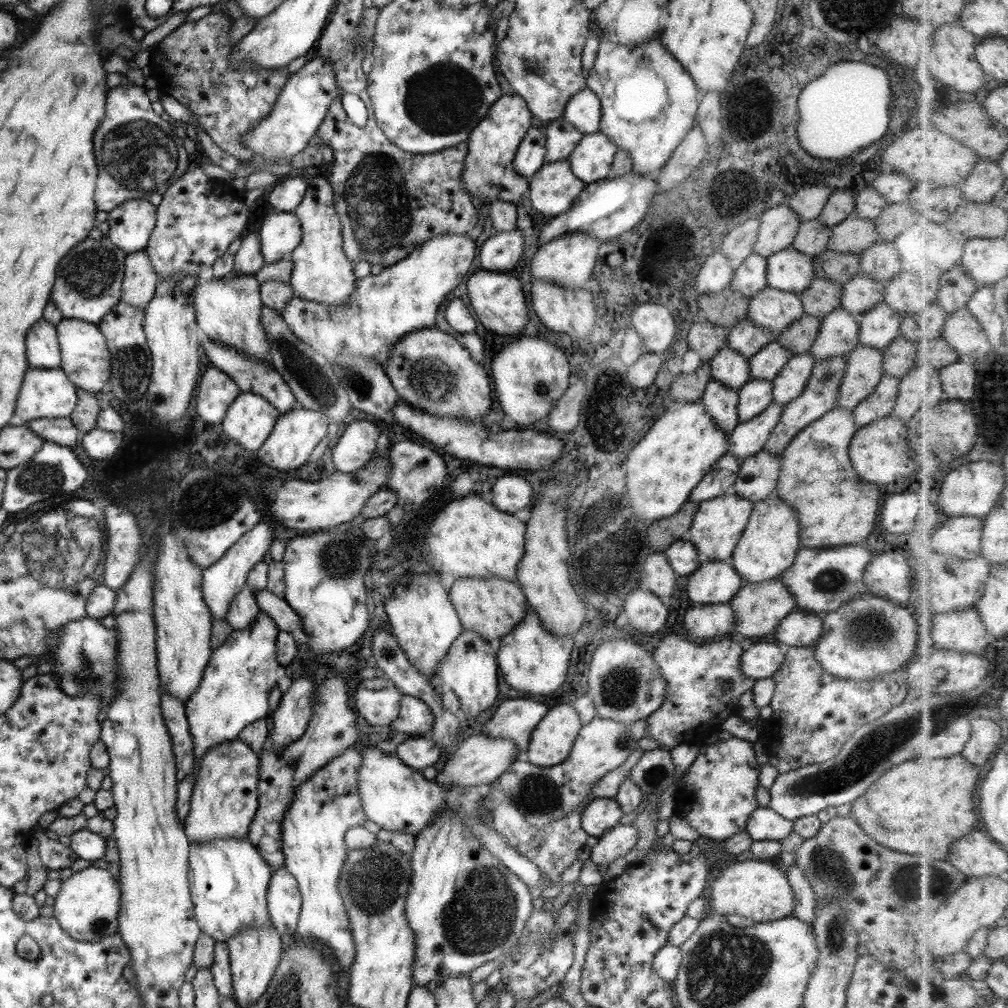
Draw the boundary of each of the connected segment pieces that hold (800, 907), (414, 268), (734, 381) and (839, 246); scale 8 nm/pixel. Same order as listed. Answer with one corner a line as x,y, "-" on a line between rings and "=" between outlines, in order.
793,864
783,868
783,871
794,899
793,911
790,916
810,925
815,919
814,909
816,908
810,885
806,882
797,865
=
468,233
440,234
416,246
399,262
383,267
377,275
357,278
343,306
293,296
280,315
293,336
325,357
329,364
335,363
339,353
345,353
371,359
384,368
395,341
419,329
436,328
435,314
441,300
463,280
473,258
475,244
=
725,346
709,361
711,379
733,391
738,391
749,381
749,362
735,350
=
855,214
845,217
839,224
830,228
827,250
859,254
878,239
873,219
859,218

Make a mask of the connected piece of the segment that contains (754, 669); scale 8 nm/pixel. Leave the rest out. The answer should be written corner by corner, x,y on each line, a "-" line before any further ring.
752,641
744,647
739,658
739,670
754,681
769,678
783,664
784,655
779,652
777,643

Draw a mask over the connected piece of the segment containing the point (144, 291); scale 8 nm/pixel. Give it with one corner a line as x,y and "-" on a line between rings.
145,248
127,254
124,260
124,277
121,283
120,302
129,306
145,308
153,298
155,284
158,281
155,268
151,266

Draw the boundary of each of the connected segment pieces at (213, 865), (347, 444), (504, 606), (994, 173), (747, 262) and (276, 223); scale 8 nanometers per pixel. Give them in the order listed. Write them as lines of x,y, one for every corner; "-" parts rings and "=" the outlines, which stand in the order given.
213,839
188,843
188,888
194,907
194,920
202,934
225,942
244,928
271,925
266,908
266,893
272,869
246,839
=
357,420
350,423
331,449
333,465
342,474
363,468
372,460
381,438
381,426
376,421
=
477,577
456,578
448,591
449,602
453,605
459,622
465,630
471,630
485,641
501,638
513,629
527,611
527,604
521,588
515,581
499,577
478,579
=
979,158
975,170
971,171
965,186
961,189
965,200
983,204
983,202
992,202
1006,180
998,161
=
752,252
740,264
736,264
731,282
727,286
743,298
752,297
767,284
767,262
754,253
=
285,211
267,215
257,233
264,264
288,258
301,238
297,217

